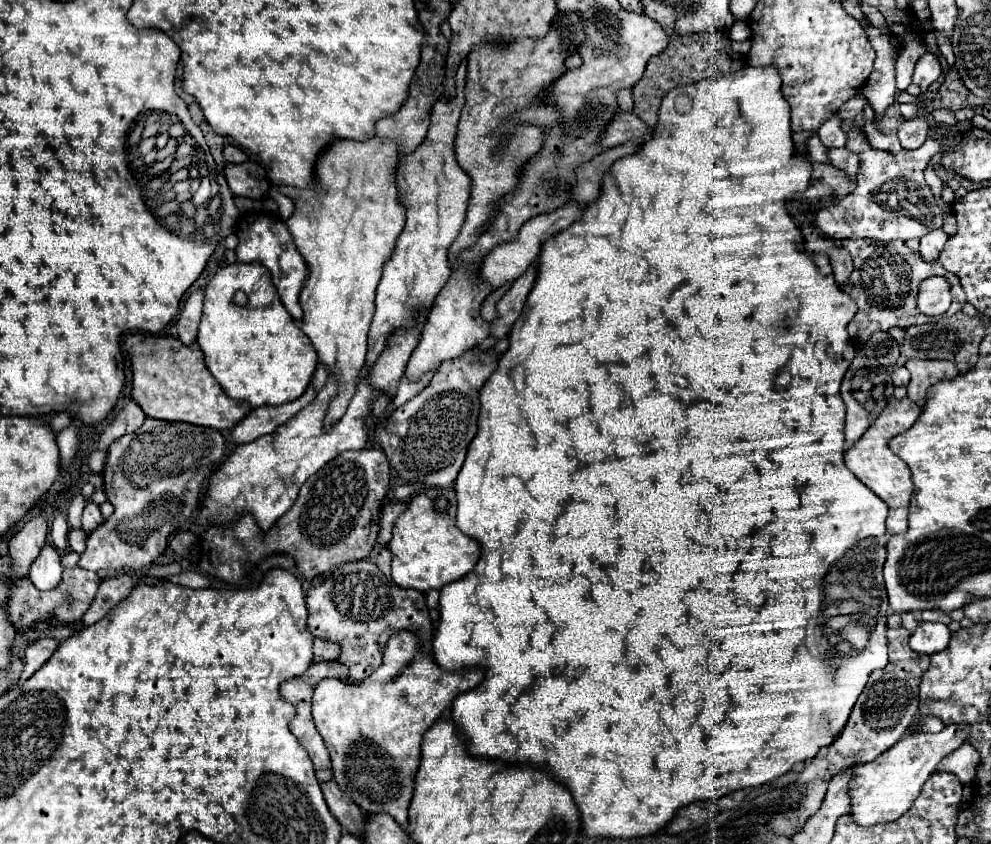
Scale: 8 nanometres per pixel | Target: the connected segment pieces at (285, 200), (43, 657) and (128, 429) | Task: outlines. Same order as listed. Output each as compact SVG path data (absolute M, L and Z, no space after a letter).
M272 187L270 195L278 201L278 205L280 205L280 217L286 221L286 219L294 213L294 203L292 203L292 199L290 199L290 197L286 197L286 195L282 195L282 193L278 193L278 191L276 191L276 187Z
M40 639L36 643L32 643L28 649L26 649L26 657L24 657L24 673L18 681L18 685L22 685L30 675L34 675L50 657L52 653L56 651L60 643L56 639Z
M130 401L116 417L114 421L106 427L106 431L100 435L100 449L108 451L108 447L120 439L126 433L134 433L136 429L140 429L140 425L144 423L146 413L140 409L140 405L136 405L136 401Z

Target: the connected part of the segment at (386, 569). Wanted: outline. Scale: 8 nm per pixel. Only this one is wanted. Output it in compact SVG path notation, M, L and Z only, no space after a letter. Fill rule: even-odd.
M382 547L382 549L380 549L380 553L378 553L378 557L376 557L376 565L380 567L380 571L382 571L386 577L390 577L390 549L388 549L388 547Z

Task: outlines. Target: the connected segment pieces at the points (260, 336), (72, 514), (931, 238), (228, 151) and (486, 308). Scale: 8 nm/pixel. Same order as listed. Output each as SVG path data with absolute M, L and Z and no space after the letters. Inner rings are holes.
M232 263L216 271L204 289L204 315L198 331L198 345L204 353L208 371L216 377L226 395L236 401L246 401L252 409L262 405L282 405L298 399L306 391L318 365L312 341L308 341L298 321L286 311L276 287L270 281L268 269L260 263ZM236 291L244 291L246 297L250 297L244 307L234 303Z
M76 495L70 503L70 509L68 509L68 523L70 527L80 527L80 517L82 517L82 511L86 507L88 499L84 495Z
M934 229L932 233L926 233L926 237L920 239L920 255L926 263L934 263L940 255L940 251L944 249L948 241L948 235L942 229Z
M234 145L224 147L222 155L224 155L224 159L226 159L228 163L244 163L244 161L248 159L248 155L246 155L240 147L234 147Z
M512 283L504 285L493 291L491 295L486 298L480 309L480 314L485 321L491 322L497 316L496 303L503 297L507 290L510 289L511 285Z

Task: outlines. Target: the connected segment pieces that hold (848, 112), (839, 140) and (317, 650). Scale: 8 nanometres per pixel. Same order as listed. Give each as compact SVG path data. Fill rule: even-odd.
M856 95L856 97L852 97L850 101L846 101L846 103L840 107L838 115L840 115L842 119L854 119L854 117L862 115L866 103L868 103L868 99L864 99L864 95Z
M834 115L824 122L817 133L827 148L842 148L846 145L846 133L841 129L842 119Z
M322 639L314 641L314 659L312 663L322 663L322 661L334 661L340 653L340 647Z

